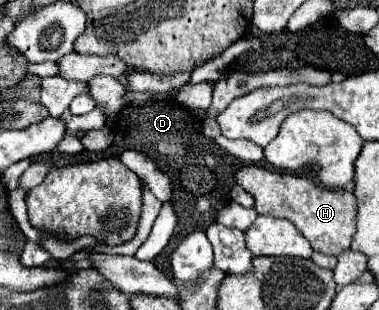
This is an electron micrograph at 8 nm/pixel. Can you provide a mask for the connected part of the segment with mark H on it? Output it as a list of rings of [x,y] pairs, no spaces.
[[[244,165],[236,171],[236,183],[254,197],[258,215],[284,217],[310,241],[314,251],[338,257],[350,249],[352,235],[356,233],[356,197],[344,189],[326,189],[314,183],[308,175],[272,173],[256,165]]]

